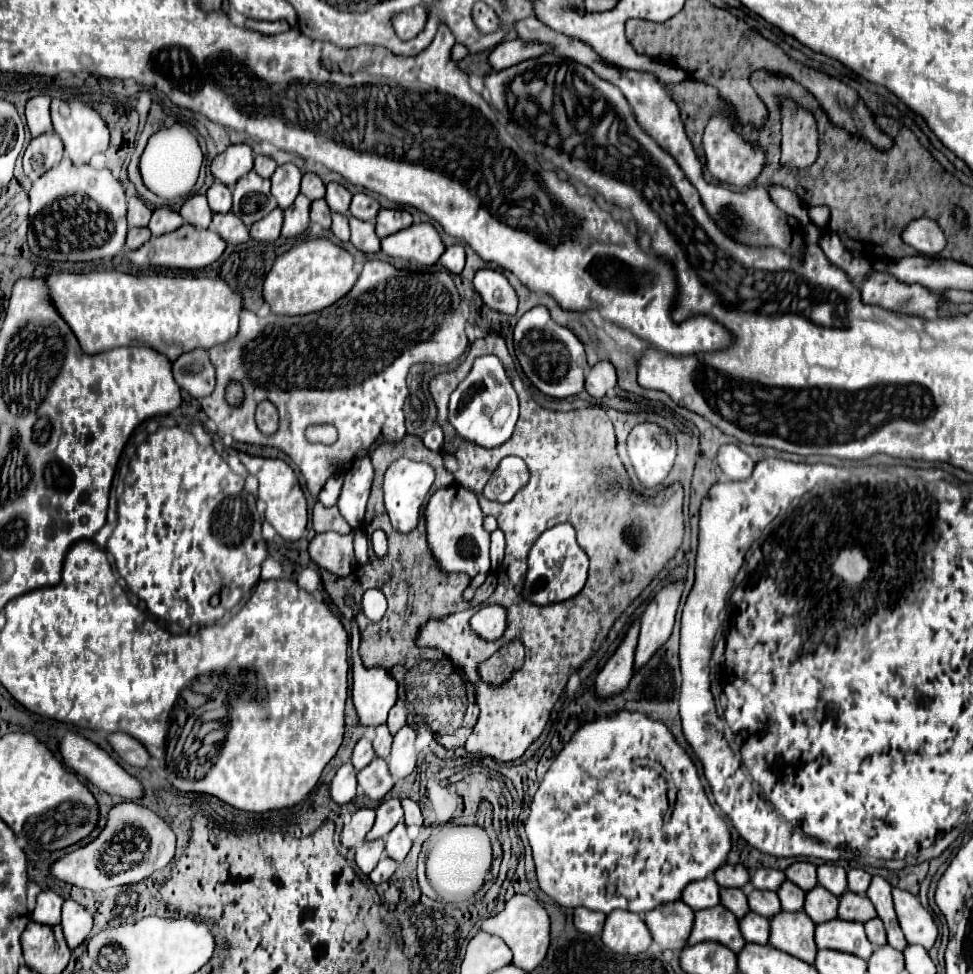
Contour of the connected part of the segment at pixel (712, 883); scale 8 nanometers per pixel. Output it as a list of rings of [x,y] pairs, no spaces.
[[[713,877],[691,883],[689,889],[685,889],[683,901],[693,909],[693,911],[701,911],[701,909],[709,909],[719,905],[721,901],[721,887],[717,885],[717,881]]]

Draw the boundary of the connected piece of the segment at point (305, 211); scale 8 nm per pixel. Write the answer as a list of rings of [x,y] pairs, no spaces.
[[[299,193],[293,207],[285,209],[285,223],[283,223],[283,237],[297,237],[301,233],[305,233],[305,229],[309,227],[309,209],[311,209],[311,201]]]

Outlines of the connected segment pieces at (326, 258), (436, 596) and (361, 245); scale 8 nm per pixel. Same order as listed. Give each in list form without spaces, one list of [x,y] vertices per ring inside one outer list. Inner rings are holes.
[[[309,239],[289,249],[273,263],[263,283],[263,299],[275,315],[307,315],[341,299],[357,281],[353,257],[329,239]]]
[[[405,435],[401,441],[397,443],[381,443],[373,455],[373,467],[375,467],[375,481],[373,481],[373,489],[371,489],[371,497],[367,503],[367,515],[365,515],[365,535],[371,537],[375,529],[383,529],[389,541],[389,551],[383,559],[377,559],[373,551],[369,551],[369,563],[367,565],[355,565],[355,569],[351,571],[351,575],[347,575],[345,579],[349,579],[349,583],[345,583],[345,587],[341,591],[349,593],[349,595],[363,595],[367,589],[375,587],[379,591],[383,591],[383,595],[387,597],[387,613],[383,615],[383,619],[375,625],[371,623],[363,613],[355,615],[355,621],[359,625],[361,631],[361,645],[359,645],[359,653],[363,659],[365,667],[375,667],[381,665],[387,671],[391,671],[393,677],[397,677],[397,681],[401,683],[405,673],[425,655],[421,653],[421,649],[417,647],[417,635],[419,629],[429,621],[429,619],[443,619],[455,611],[461,611],[469,605],[477,605],[485,599],[491,597],[493,589],[495,589],[495,577],[491,575],[477,591],[471,603],[463,603],[461,593],[463,589],[467,589],[469,585],[469,577],[461,575],[461,573],[453,573],[453,575],[441,575],[441,571],[437,571],[437,563],[433,563],[433,557],[429,555],[427,549],[427,541],[425,541],[425,525],[415,527],[411,533],[403,535],[397,529],[391,527],[389,515],[385,511],[383,505],[383,491],[381,491],[381,483],[383,483],[383,475],[389,467],[391,461],[407,455],[407,449],[413,449],[413,459],[421,459],[421,461],[429,461],[437,473],[445,473],[443,467],[443,459],[439,453],[429,451],[421,439],[417,435]],[[363,625],[363,627],[361,627]]]
[[[349,219],[351,223],[351,243],[363,251],[363,253],[377,253],[381,249],[381,239],[375,233],[375,223],[373,221],[359,221],[359,219]]]

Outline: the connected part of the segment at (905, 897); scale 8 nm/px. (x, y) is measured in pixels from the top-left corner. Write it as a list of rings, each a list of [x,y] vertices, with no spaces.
[[[893,889],[893,901],[905,939],[911,945],[923,945],[929,951],[939,935],[933,915],[909,891]]]

